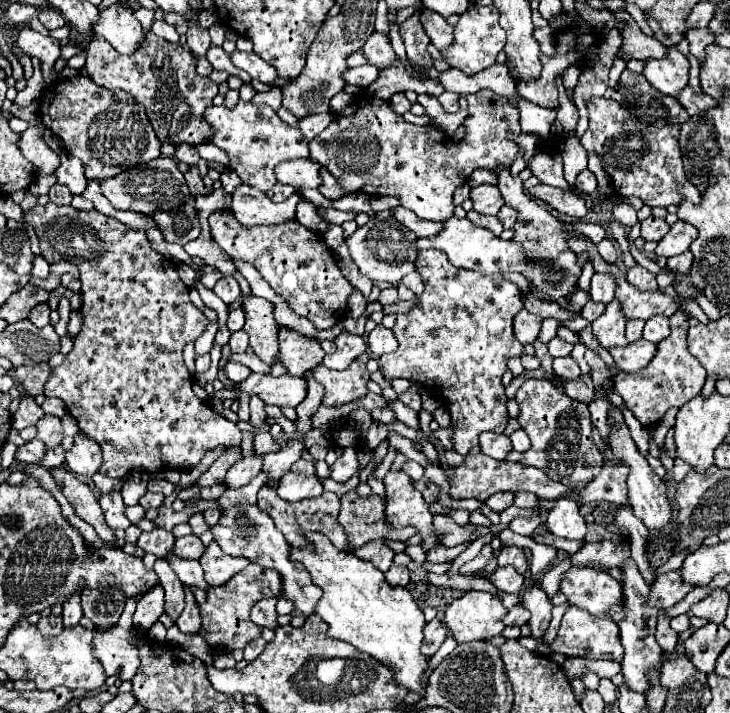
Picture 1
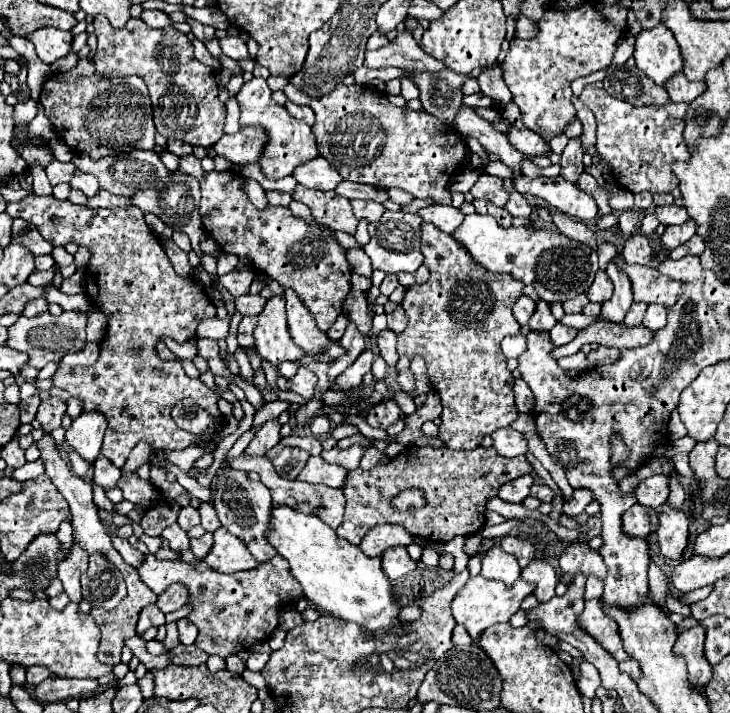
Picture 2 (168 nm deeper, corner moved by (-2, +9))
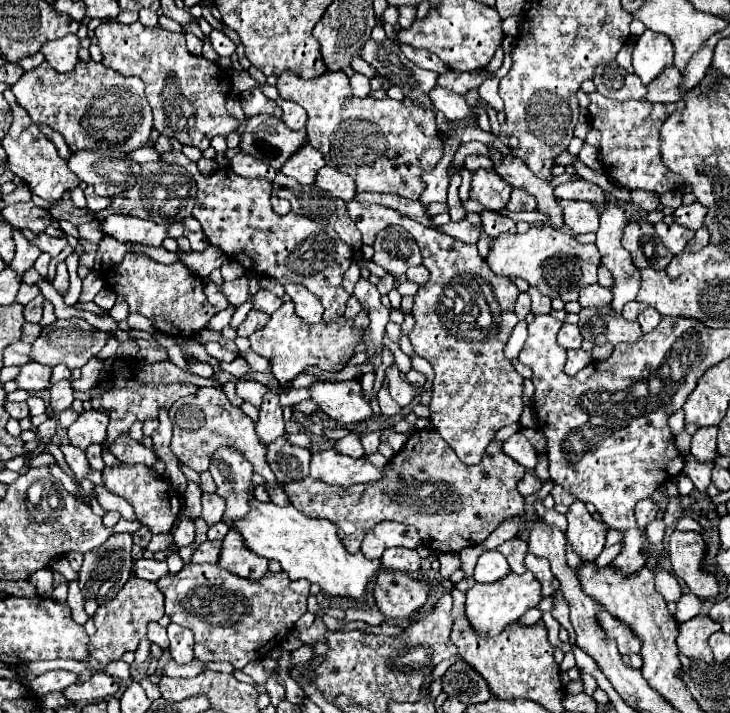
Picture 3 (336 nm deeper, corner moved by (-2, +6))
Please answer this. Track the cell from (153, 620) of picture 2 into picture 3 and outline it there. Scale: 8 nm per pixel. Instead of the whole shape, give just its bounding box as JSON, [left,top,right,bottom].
[148,623,168,651]

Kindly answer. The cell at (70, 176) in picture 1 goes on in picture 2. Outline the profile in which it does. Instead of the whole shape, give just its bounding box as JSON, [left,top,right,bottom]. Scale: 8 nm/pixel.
[70,170,98,198]

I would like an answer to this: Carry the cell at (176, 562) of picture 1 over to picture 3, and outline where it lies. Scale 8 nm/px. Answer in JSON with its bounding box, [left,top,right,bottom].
[102,465,182,533]

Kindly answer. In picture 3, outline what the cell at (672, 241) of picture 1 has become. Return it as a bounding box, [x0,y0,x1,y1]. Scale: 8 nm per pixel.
[654,221,694,255]

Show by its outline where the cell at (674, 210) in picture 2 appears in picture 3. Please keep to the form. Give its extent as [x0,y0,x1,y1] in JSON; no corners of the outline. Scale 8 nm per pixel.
[674,203,708,229]

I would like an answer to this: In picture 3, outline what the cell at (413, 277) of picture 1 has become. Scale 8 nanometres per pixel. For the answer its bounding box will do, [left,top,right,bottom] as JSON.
[406,265,430,285]

